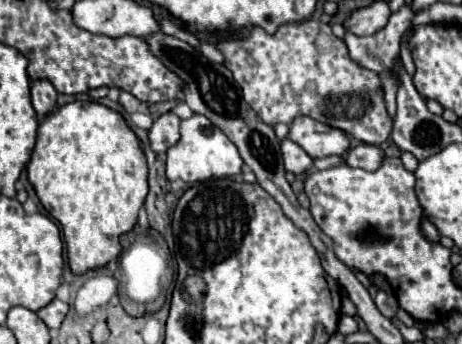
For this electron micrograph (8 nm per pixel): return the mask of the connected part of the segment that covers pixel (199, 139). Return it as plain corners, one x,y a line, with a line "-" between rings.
193,114
187,120
181,120
181,138
175,146
167,150
167,178
183,180
183,182
203,182
209,178
235,176
241,172
243,160
235,148
235,144
205,116

